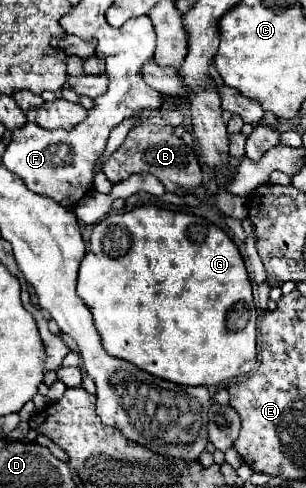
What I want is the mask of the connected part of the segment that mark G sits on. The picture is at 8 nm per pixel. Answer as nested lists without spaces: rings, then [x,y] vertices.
[[[137,206],[131,212],[123,212],[123,214],[117,212],[117,214],[105,216],[93,228],[89,252],[83,258],[81,268],[79,268],[77,292],[79,292],[79,298],[87,304],[87,308],[93,314],[95,330],[101,336],[101,344],[103,344],[105,352],[115,358],[123,358],[123,360],[139,366],[141,370],[155,374],[159,378],[165,378],[165,380],[171,380],[171,382],[183,384],[183,386],[217,386],[229,378],[251,372],[257,363],[257,312],[245,264],[243,264],[241,254],[239,254],[237,246],[233,244],[233,240],[221,228],[217,228],[215,224],[211,224],[209,220],[205,220],[201,216],[171,212],[171,210],[157,208],[157,206]]]

